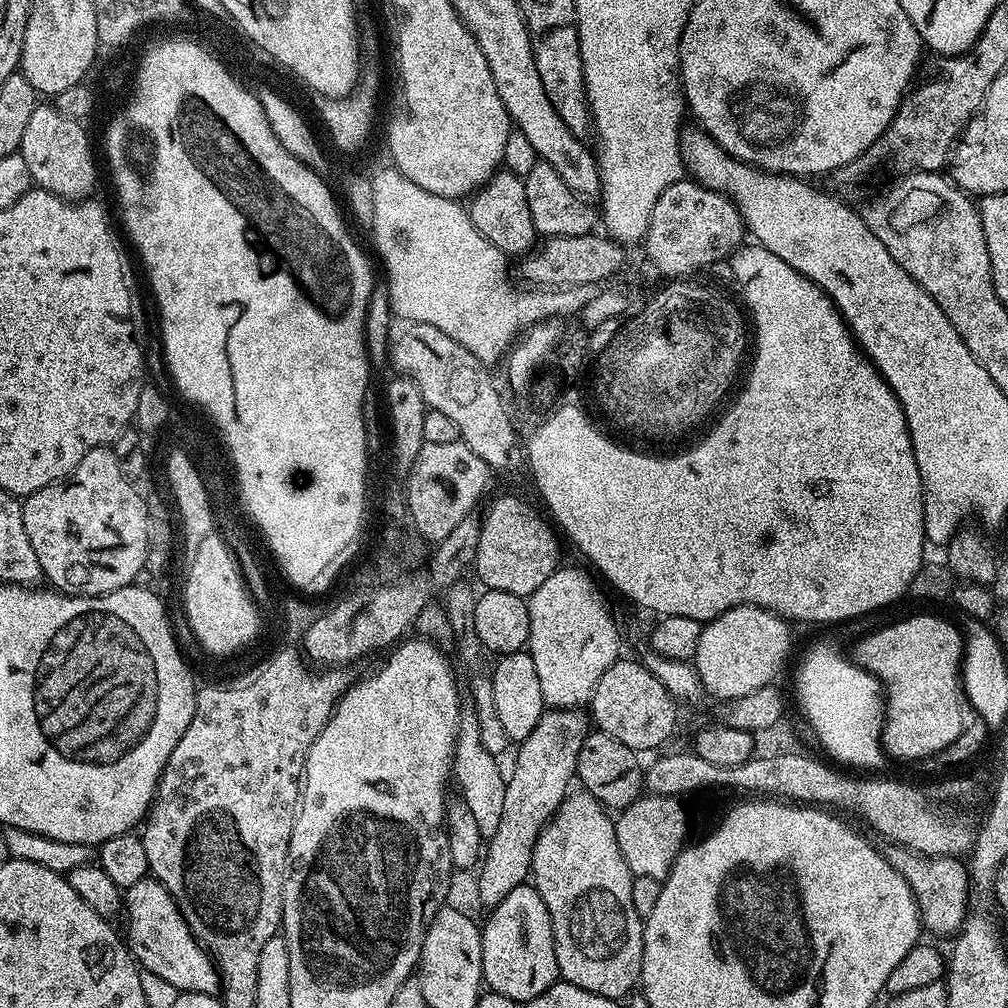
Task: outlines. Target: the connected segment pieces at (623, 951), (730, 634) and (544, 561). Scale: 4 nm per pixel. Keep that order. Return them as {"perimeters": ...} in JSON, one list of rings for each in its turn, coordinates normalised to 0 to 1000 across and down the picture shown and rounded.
{"perimeters":[[[[564,785],[559,796],[554,800],[554,804],[548,809],[543,819],[536,825],[534,835],[530,839],[530,851],[528,852],[528,863],[526,866],[527,876],[530,878],[532,886],[538,891],[538,895],[542,895],[542,903],[546,907],[548,926],[550,927],[550,935],[552,936],[554,968],[559,975],[577,978],[577,982],[585,982],[585,986],[593,986],[597,990],[605,990],[606,992],[613,993],[618,993],[632,979],[635,971],[635,963],[637,962],[637,946],[639,945],[639,913],[633,907],[633,903],[629,903],[629,891],[625,891],[627,871],[627,864],[623,862],[621,855],[617,851],[617,843],[613,843],[611,819],[604,803],[594,798],[581,785]]],[[[746,599],[725,603],[701,616],[694,624],[688,652],[690,674],[695,684],[717,696],[763,682],[773,669],[786,639],[781,622],[783,620],[770,608],[749,603]]],[[[512,492],[494,493],[488,505],[479,509],[470,567],[472,563],[472,571],[480,578],[481,584],[493,583],[502,589],[523,593],[557,563],[553,525],[541,516],[522,497]]]]}

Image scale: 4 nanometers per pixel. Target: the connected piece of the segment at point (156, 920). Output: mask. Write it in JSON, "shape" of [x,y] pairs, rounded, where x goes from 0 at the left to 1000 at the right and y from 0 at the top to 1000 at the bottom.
{"shape":[[[144,871],[138,873],[137,875],[133,875],[133,879],[129,879],[122,886],[121,889],[121,901],[125,906],[127,905],[127,929],[125,925],[125,936],[138,959],[142,961],[144,964],[148,964],[149,966],[157,966],[160,970],[165,970],[165,974],[170,974],[172,978],[176,980],[180,985],[181,984],[195,984],[196,986],[208,986],[209,988],[214,988],[215,985],[218,984],[218,966],[214,958],[214,953],[210,951],[206,946],[205,940],[202,939],[201,937],[198,936],[197,933],[194,932],[194,928],[190,926],[188,923],[188,919],[186,915],[181,911],[181,907],[179,906],[179,901],[175,897],[175,892],[168,887],[165,883],[165,879],[161,879],[159,874],[154,871]]]}

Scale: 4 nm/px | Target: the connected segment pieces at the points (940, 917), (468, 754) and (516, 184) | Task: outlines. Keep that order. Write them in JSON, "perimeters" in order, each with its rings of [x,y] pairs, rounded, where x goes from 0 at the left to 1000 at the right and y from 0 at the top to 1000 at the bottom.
{"perimeters":[[[[889,839],[880,846],[881,854],[895,867],[903,879],[903,883],[909,892],[909,902],[913,905],[913,915],[918,922],[925,925],[951,926],[958,910],[960,902],[960,877],[962,870],[959,860],[952,857],[944,850],[944,847],[936,849],[917,849],[908,845],[902,845],[896,839]]],[[[457,705],[452,720],[452,736],[448,740],[446,766],[452,770],[452,778],[457,782],[455,793],[466,800],[466,808],[470,808],[470,815],[474,815],[477,830],[483,831],[494,823],[494,815],[498,815],[498,796],[500,795],[501,771],[496,770],[493,751],[488,750],[478,740],[478,728],[474,728],[474,712],[471,705]]],[[[493,170],[492,174],[467,195],[463,207],[474,232],[494,244],[494,248],[498,248],[501,254],[511,256],[519,250],[529,249],[528,241],[534,238],[534,231],[530,216],[526,212],[526,200],[522,200],[522,185],[519,178],[515,174],[512,176],[508,171],[500,170]]]]}

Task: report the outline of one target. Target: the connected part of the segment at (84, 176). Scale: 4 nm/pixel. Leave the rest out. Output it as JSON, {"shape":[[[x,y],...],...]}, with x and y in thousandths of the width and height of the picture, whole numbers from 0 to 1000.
{"shape":[[[37,105],[34,113],[30,113],[30,121],[26,121],[26,133],[22,133],[18,153],[30,165],[33,180],[64,200],[90,195],[87,193],[95,183],[95,163],[82,126],[80,120],[65,117],[52,105]]]}

